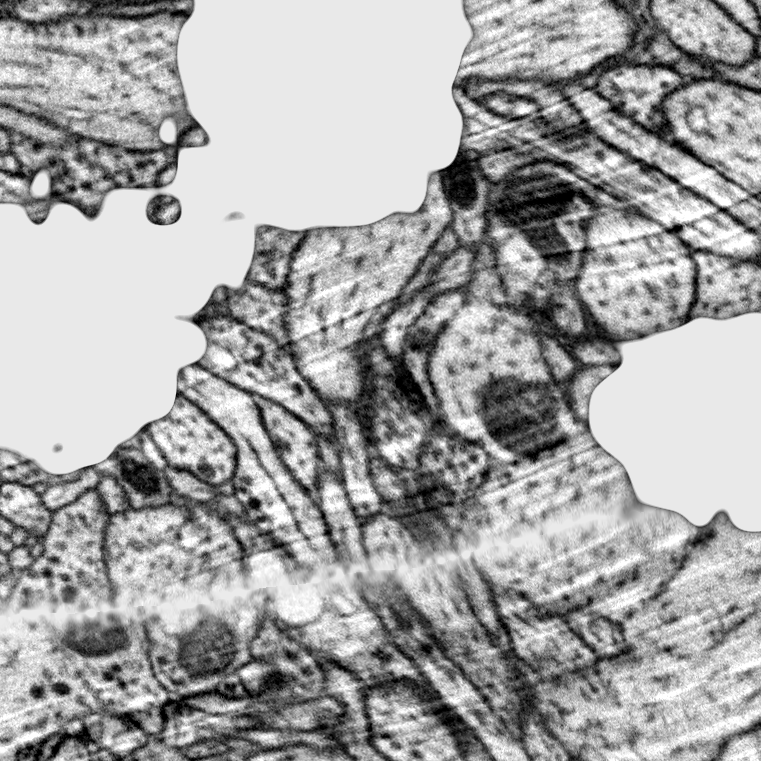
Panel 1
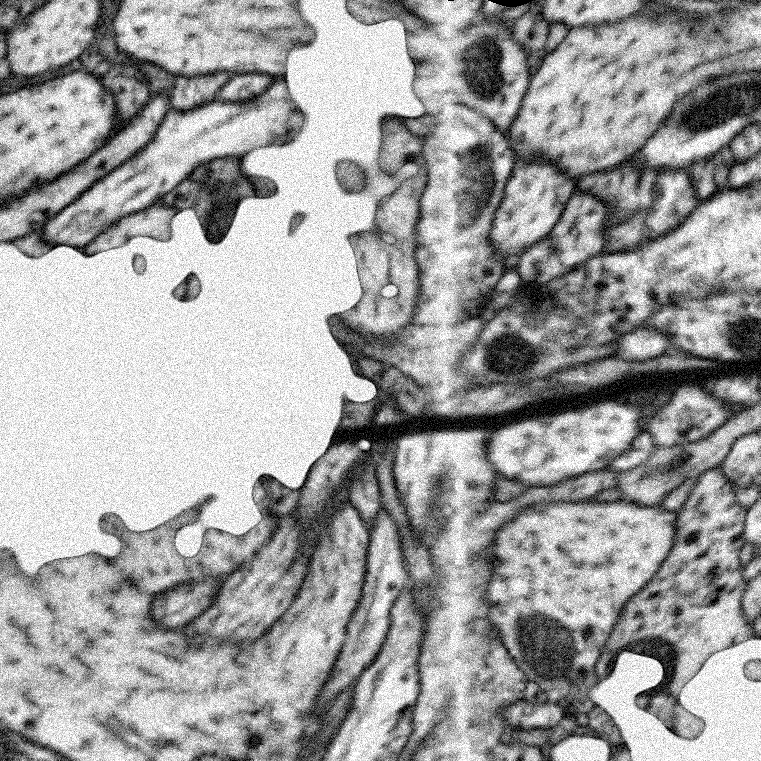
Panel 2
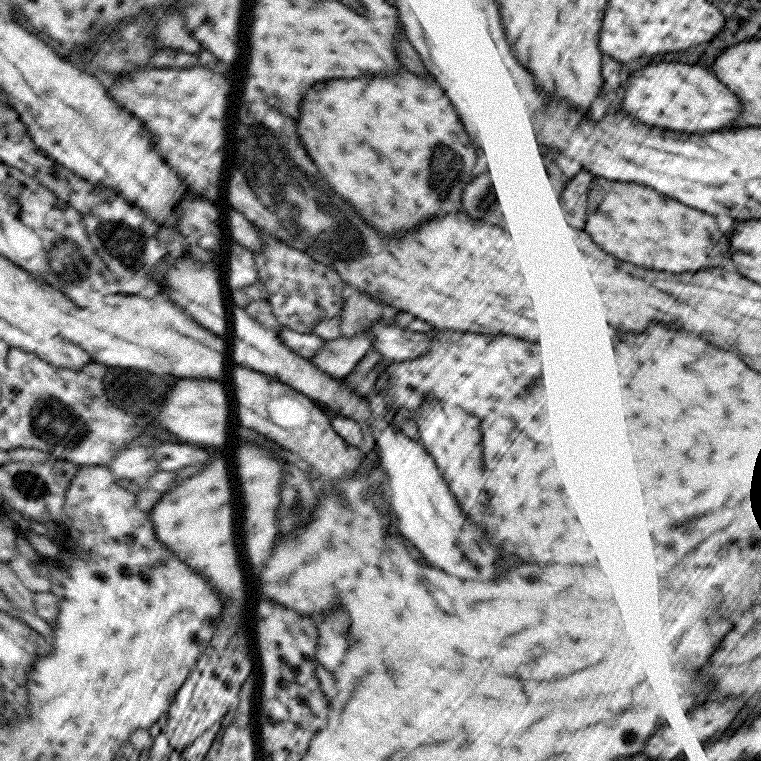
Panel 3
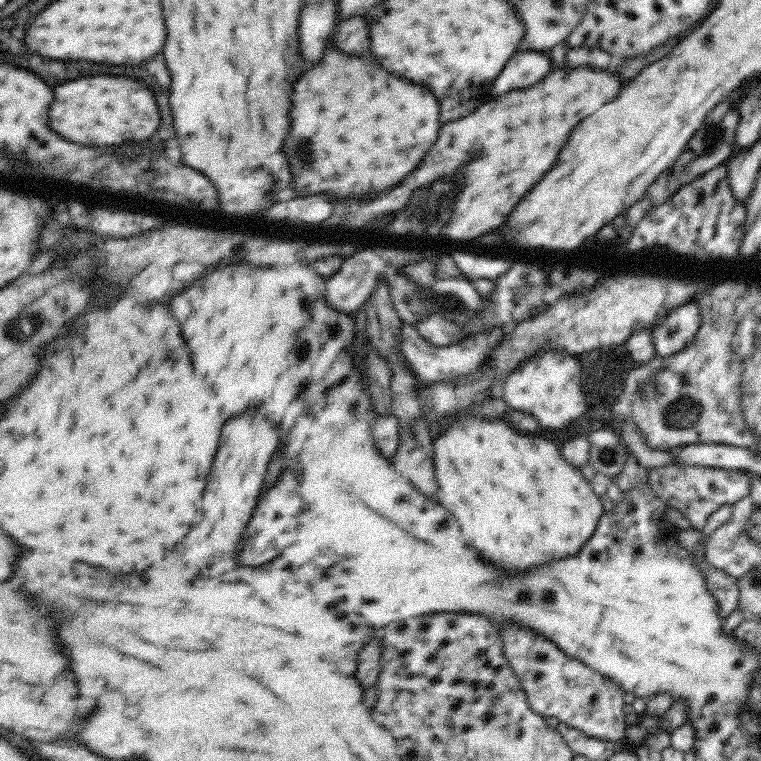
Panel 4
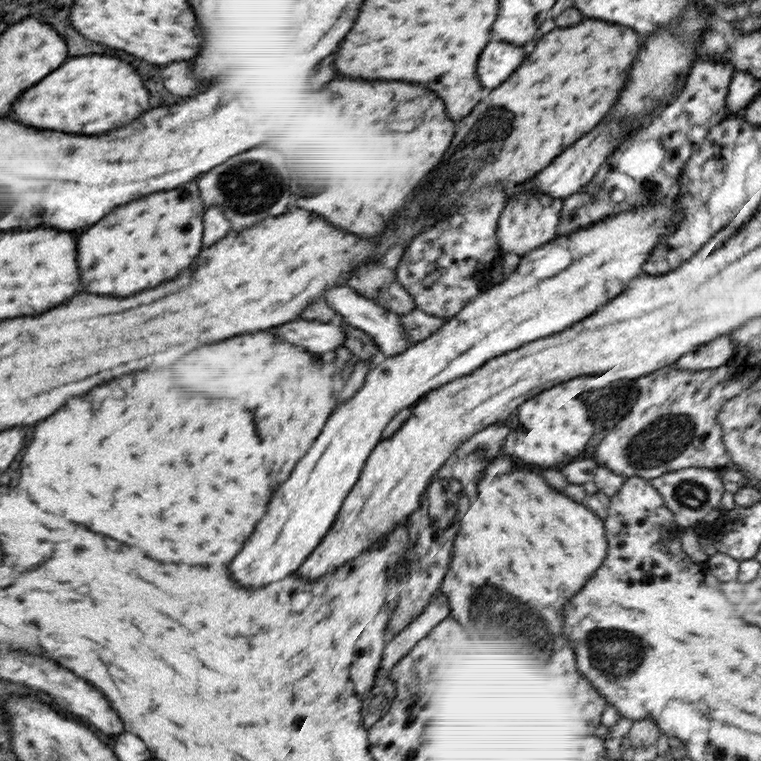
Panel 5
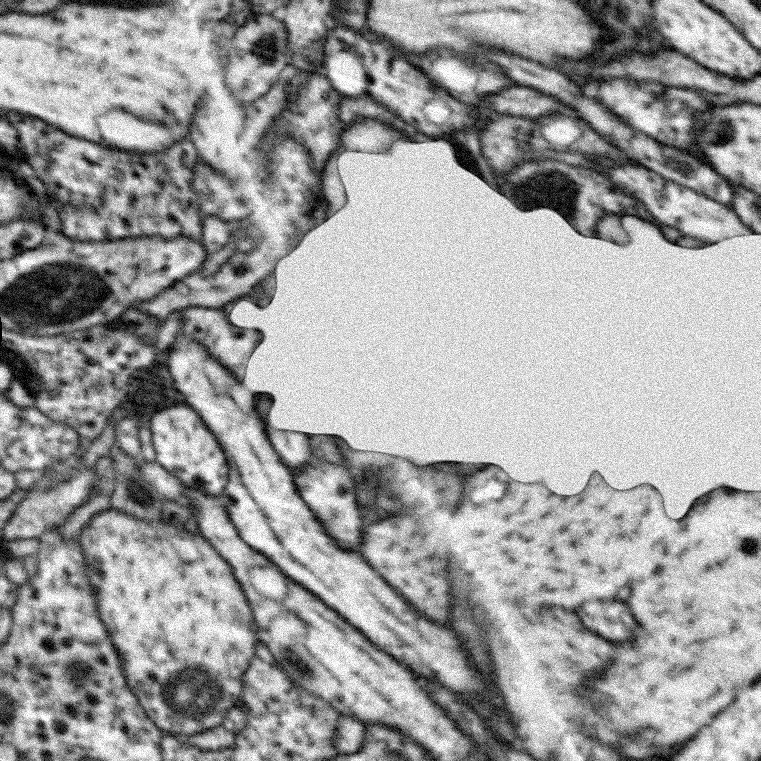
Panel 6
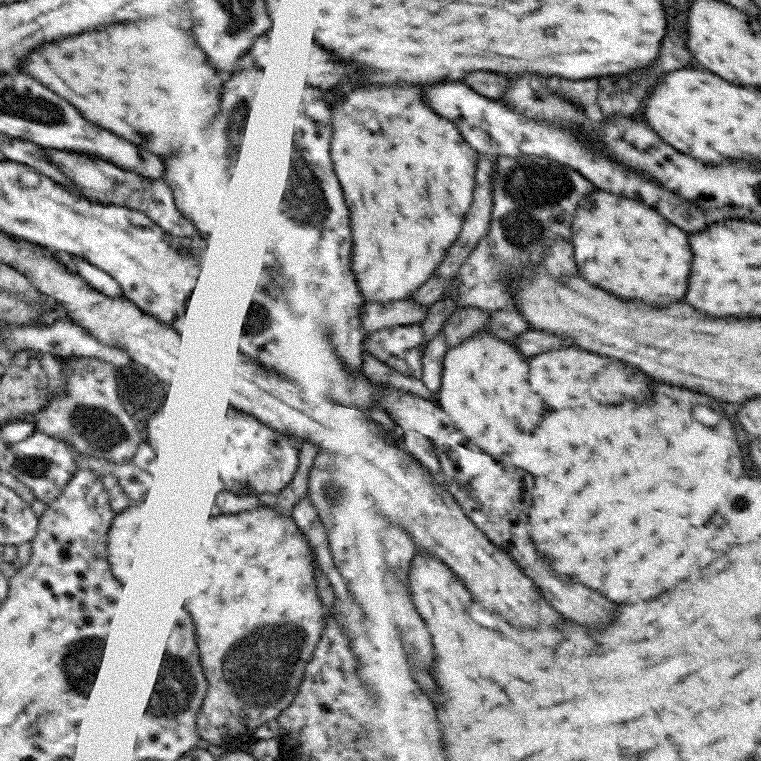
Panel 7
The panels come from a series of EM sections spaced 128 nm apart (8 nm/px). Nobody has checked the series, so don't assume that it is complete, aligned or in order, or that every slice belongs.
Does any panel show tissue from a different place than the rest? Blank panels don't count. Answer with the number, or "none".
none

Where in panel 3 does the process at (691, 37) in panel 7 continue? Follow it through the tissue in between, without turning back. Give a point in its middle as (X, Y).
(756, 71)

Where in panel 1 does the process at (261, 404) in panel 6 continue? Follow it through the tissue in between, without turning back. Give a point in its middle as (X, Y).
(297, 440)

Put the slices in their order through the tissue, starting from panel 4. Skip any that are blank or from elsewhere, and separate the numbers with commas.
4, 3, 5, 7, 2, 1, 6

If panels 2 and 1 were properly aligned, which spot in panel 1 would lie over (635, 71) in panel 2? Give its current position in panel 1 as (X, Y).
(121, 82)

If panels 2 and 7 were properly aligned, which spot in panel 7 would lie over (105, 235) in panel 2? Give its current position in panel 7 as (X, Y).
(661, 224)

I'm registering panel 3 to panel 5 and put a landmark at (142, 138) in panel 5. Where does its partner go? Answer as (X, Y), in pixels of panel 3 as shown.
(642, 136)

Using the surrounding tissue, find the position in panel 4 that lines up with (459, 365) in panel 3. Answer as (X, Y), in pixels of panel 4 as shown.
(260, 320)

